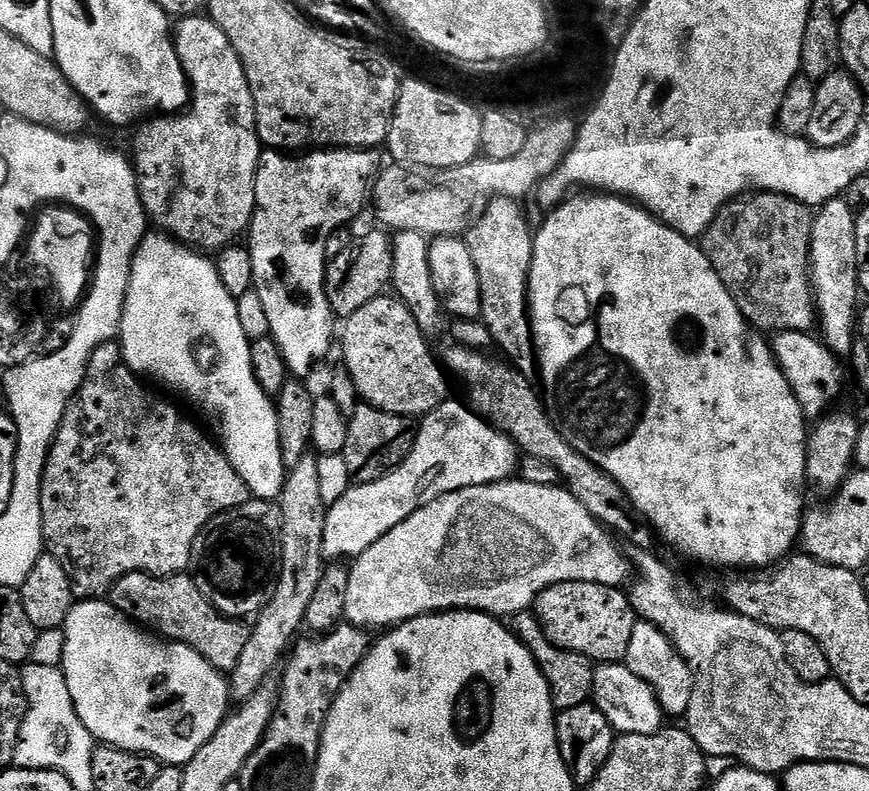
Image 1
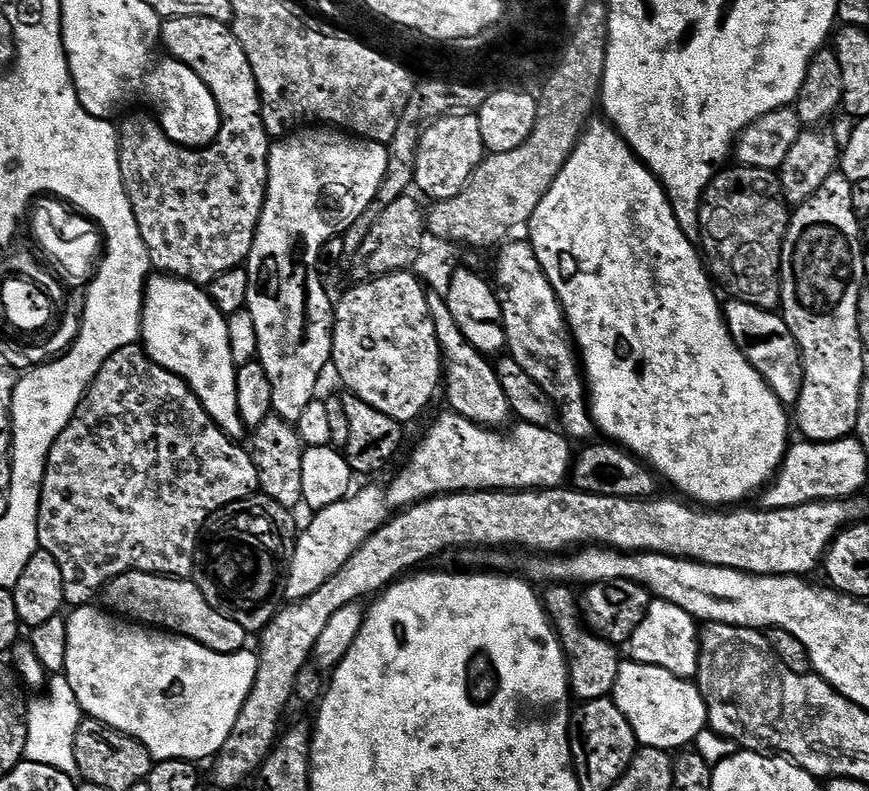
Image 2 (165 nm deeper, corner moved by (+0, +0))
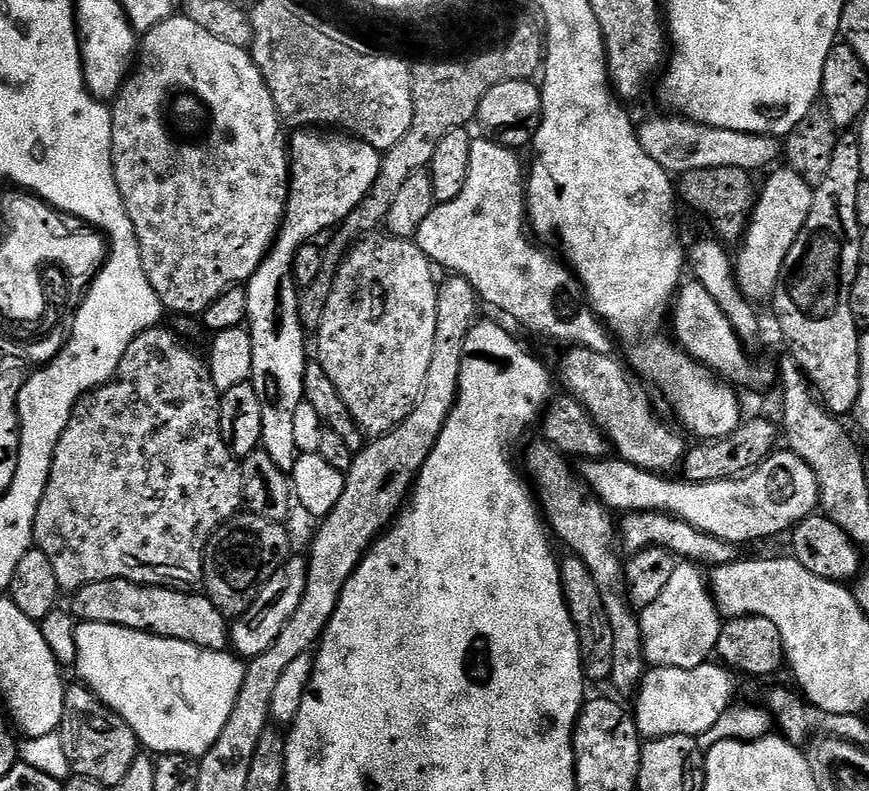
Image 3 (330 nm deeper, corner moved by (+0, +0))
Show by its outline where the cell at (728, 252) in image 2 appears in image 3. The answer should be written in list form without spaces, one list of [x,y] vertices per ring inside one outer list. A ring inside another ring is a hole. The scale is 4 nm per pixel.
[[[707,168],[706,170],[690,170],[683,173],[678,180],[678,196],[684,200],[700,216],[705,216],[712,223],[725,245],[732,246],[743,241],[748,231],[748,222],[752,214],[752,207],[756,205],[758,195],[757,185],[752,185],[753,173],[737,168]]]

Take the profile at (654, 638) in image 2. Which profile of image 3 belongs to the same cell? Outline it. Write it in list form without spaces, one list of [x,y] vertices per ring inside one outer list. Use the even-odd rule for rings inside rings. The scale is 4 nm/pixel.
[[[695,562],[677,563],[666,590],[639,613],[644,659],[658,668],[693,668],[709,663],[716,651],[722,613],[712,598],[706,572]]]

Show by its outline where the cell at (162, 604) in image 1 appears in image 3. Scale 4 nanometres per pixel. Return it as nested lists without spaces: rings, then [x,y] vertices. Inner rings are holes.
[[[107,580],[82,586],[71,597],[70,611],[80,622],[106,622],[110,626],[126,626],[130,630],[150,632],[154,636],[178,642],[190,642],[199,648],[223,652],[230,644],[230,620],[223,616],[207,595],[196,592],[179,592],[173,588],[155,588],[149,584],[135,584],[129,580]]]

